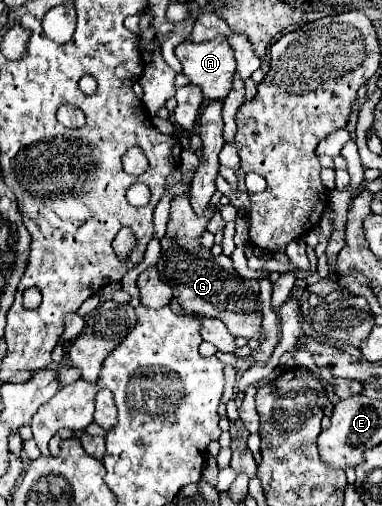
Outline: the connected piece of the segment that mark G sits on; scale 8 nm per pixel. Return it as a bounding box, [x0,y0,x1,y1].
[156,191,260,339]

